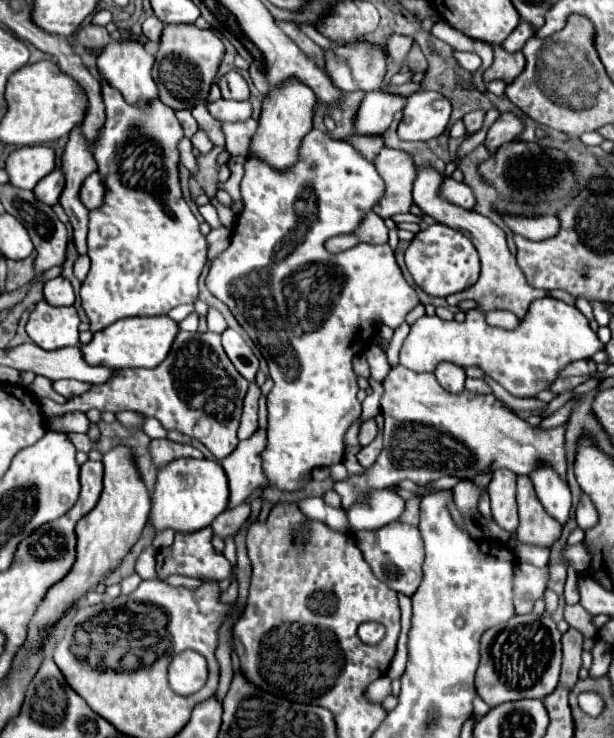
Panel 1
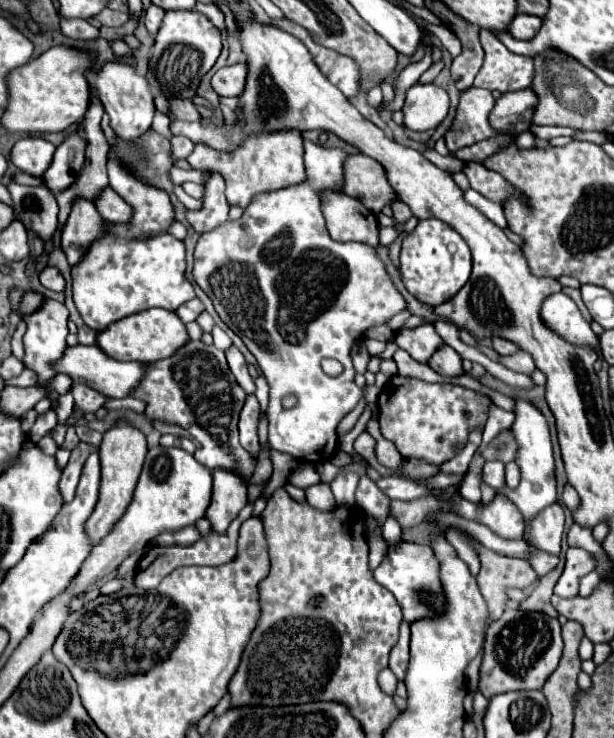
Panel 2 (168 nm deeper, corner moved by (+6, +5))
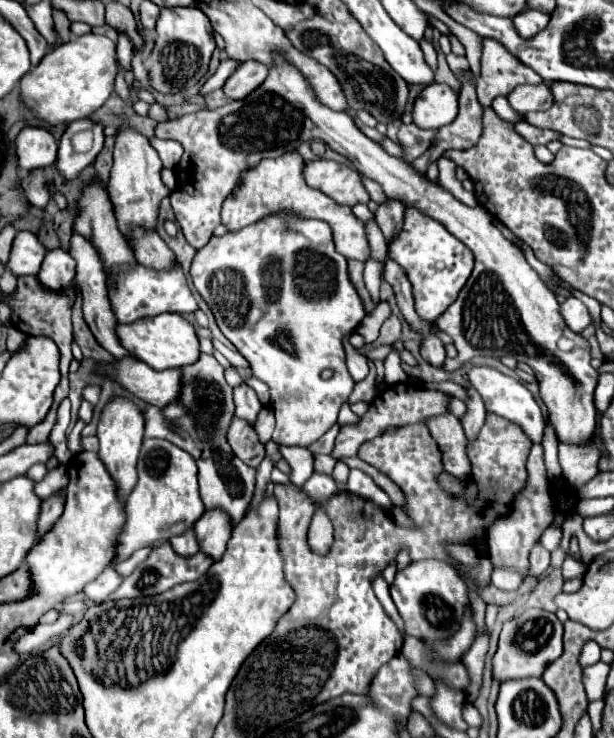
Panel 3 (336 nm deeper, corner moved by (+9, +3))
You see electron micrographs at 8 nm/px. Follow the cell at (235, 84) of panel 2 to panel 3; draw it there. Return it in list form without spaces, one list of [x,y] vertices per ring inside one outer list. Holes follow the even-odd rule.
[[[246,60],[246,62],[238,64],[238,68],[226,80],[222,90],[228,98],[240,100],[246,94],[250,94],[256,86],[260,86],[264,82],[264,78],[266,78],[266,66],[256,60]]]

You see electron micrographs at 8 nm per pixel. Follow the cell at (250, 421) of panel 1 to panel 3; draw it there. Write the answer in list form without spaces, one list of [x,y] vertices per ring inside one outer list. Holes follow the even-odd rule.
[[[242,418],[232,420],[232,426],[228,430],[228,442],[234,454],[248,466],[256,468],[264,460],[264,446],[260,444],[258,434]]]

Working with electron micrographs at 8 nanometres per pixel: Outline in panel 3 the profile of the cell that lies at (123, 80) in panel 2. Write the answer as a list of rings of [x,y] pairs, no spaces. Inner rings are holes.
[[[122,122],[114,142],[114,166],[110,174],[108,194],[114,204],[116,220],[120,232],[126,232],[128,226],[144,226],[145,229],[156,229],[160,202],[172,192],[160,180],[162,162],[156,150],[150,146],[148,138],[134,130],[128,122]]]

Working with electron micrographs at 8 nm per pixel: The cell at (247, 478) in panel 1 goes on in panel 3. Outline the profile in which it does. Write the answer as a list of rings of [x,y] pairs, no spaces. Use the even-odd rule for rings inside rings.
[[[206,510],[202,518],[196,522],[194,530],[200,542],[200,550],[210,554],[214,560],[220,560],[232,530],[232,522],[228,522],[228,514],[224,514],[224,510]]]

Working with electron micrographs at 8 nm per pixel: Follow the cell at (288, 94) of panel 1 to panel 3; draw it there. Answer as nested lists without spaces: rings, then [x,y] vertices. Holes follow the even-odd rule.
[[[292,152],[282,154],[280,158],[264,158],[264,162],[256,164],[256,168],[244,170],[244,174],[240,176],[240,186],[222,204],[222,224],[226,224],[230,232],[234,232],[258,222],[268,214],[292,210],[306,218],[324,220],[332,228],[336,250],[348,260],[366,262],[370,258],[370,244],[366,238],[364,222],[354,216],[350,206],[342,206],[328,198],[324,192],[308,186],[304,182],[304,166],[304,158],[298,152]]]

